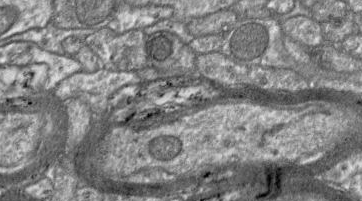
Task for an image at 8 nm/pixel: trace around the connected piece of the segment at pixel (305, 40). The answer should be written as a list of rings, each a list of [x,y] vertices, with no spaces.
[[[295,16],[281,22],[283,34],[307,48],[325,43],[322,27],[311,16]]]

